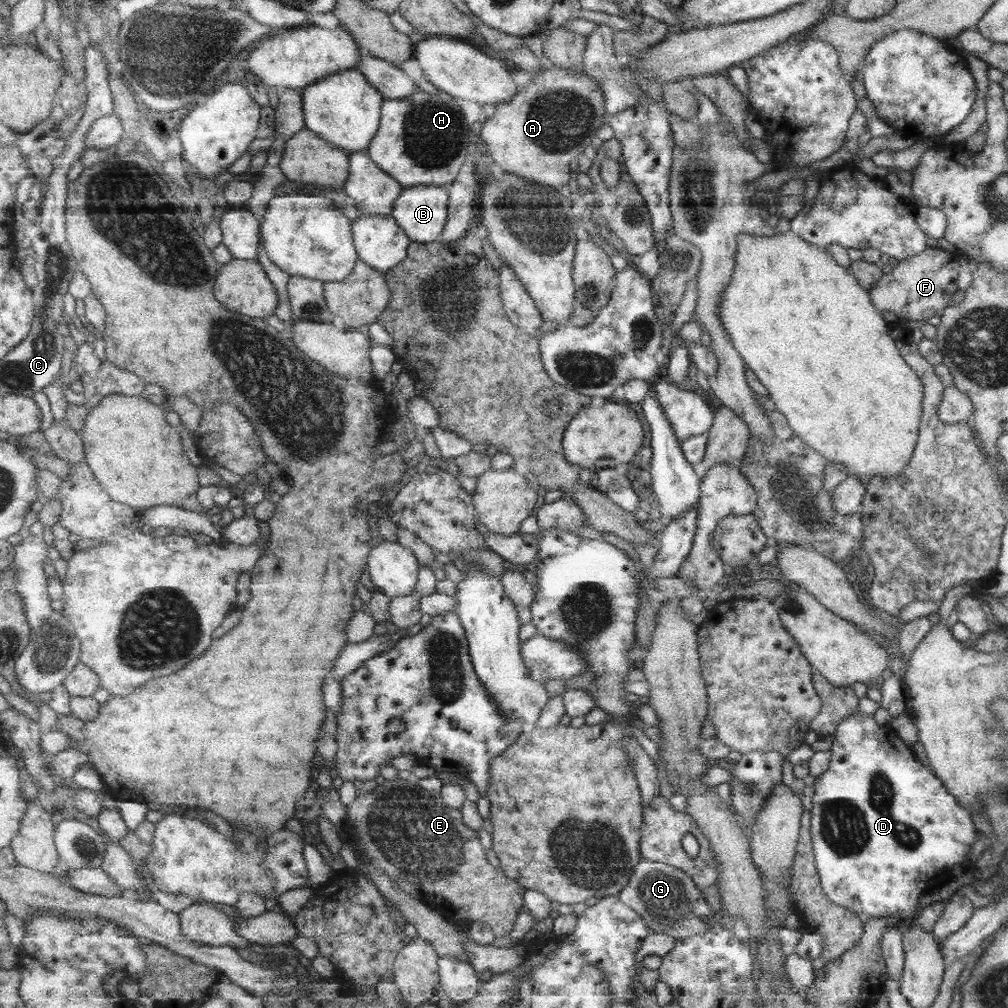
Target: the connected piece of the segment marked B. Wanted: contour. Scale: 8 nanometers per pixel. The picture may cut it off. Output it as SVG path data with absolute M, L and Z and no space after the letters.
M447 186L406 187L393 215L413 241L442 240L449 221L451 194Z

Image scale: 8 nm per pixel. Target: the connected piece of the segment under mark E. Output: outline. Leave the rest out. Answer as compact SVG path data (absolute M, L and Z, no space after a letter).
M406 777L395 781L386 780L371 792L360 791L358 799L356 799L356 801L354 801L350 807L347 808L347 812L350 818L350 824L352 824L352 828L356 830L358 836L360 837L359 844L364 846L364 850L366 850L366 854L368 854L367 858L378 869L384 870L386 874L388 874L388 876L392 876L394 880L408 880L408 882L415 884L424 895L424 899L433 904L436 904L439 909L442 909L453 920L456 918L462 918L464 922L466 922L466 919L468 918L468 922L472 922L474 924L484 922L486 926L490 926L490 928L492 928L495 936L498 938L511 936L511 934L514 932L520 913L525 907L525 894L528 892L528 889L523 887L517 880L510 878L510 875L507 875L502 867L494 868L494 866L490 864L490 860L488 860L488 854L486 854L486 847L482 842L479 831L467 824L465 822L464 813L448 805L443 795L436 796L433 792L426 790L425 787L423 787L419 782L409 782Z

